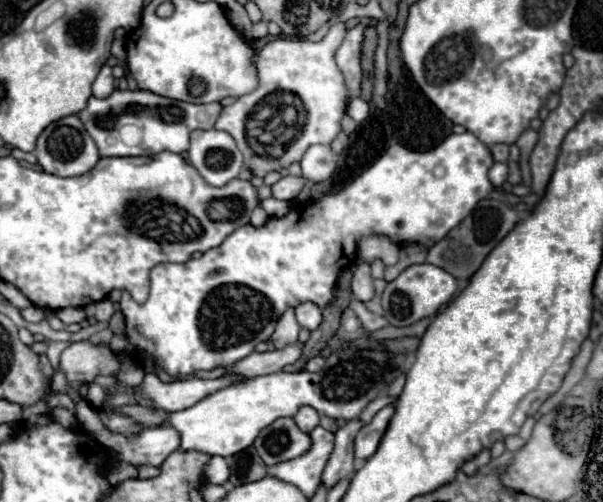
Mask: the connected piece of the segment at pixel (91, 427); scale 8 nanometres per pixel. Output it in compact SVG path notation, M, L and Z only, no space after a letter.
M76 395L76 401L80 401L80 427L88 433L92 433L110 455L114 455L118 461L126 461L134 467L142 467L142 465L152 465L152 467L160 467L162 461L178 447L178 433L174 433L174 429L166 429L166 425L154 427L154 429L144 429L142 433L134 433L134 435L118 435L112 433L98 417L98 411L94 411L92 407L88 407L88 403Z

